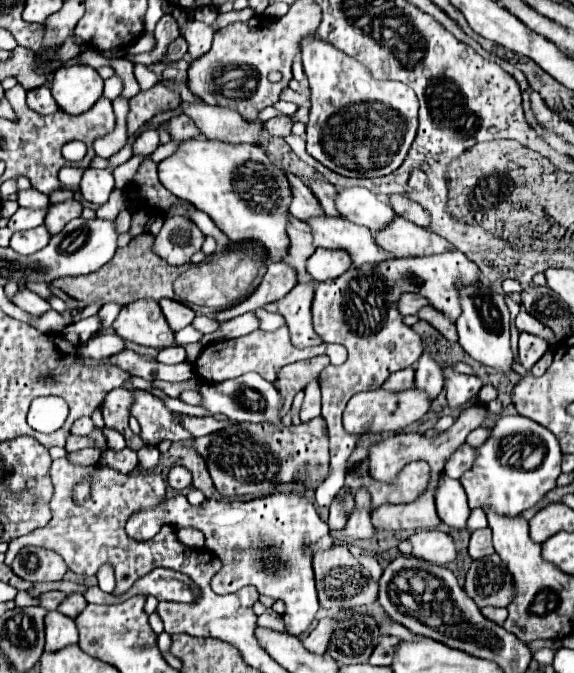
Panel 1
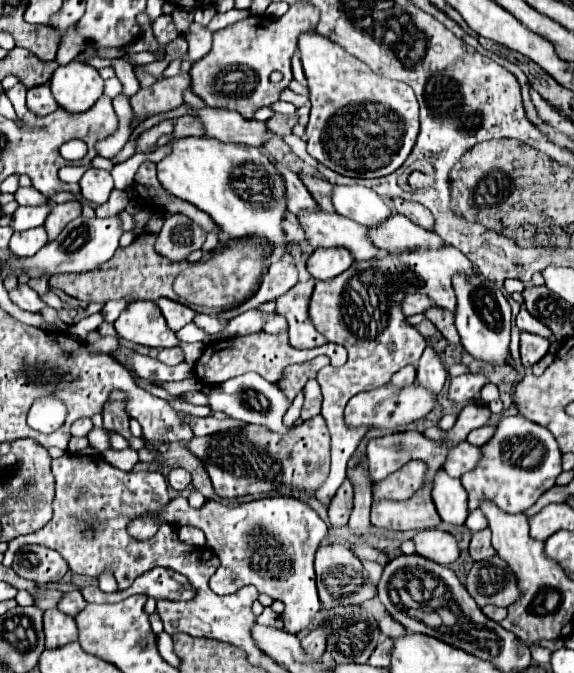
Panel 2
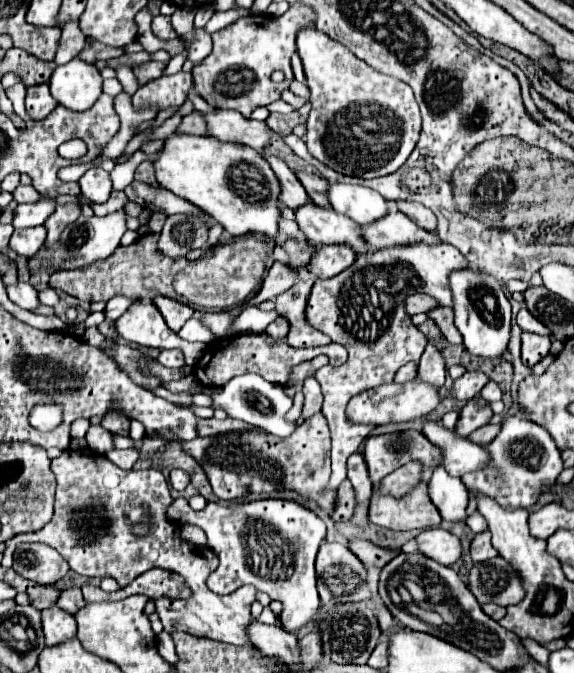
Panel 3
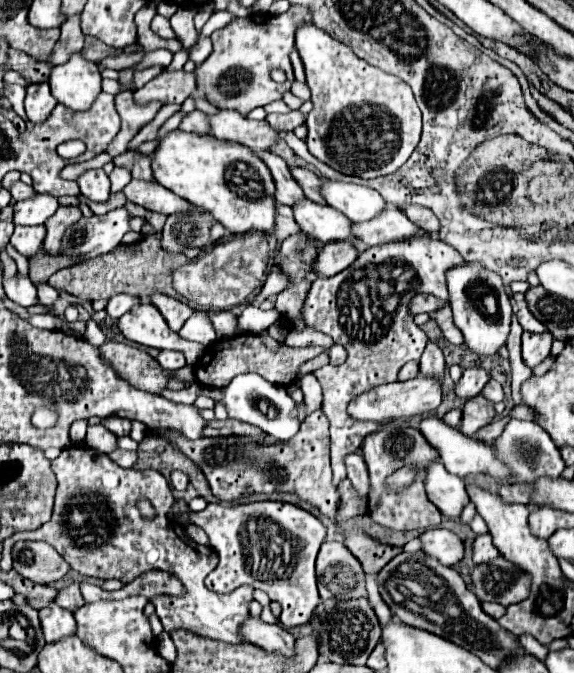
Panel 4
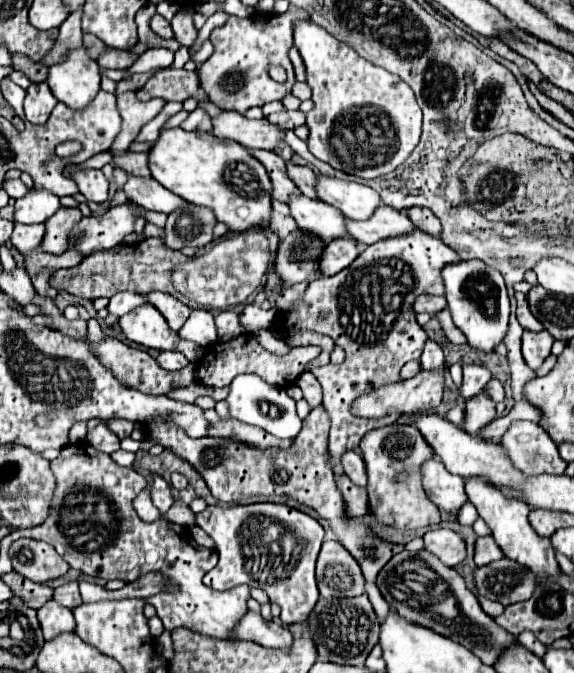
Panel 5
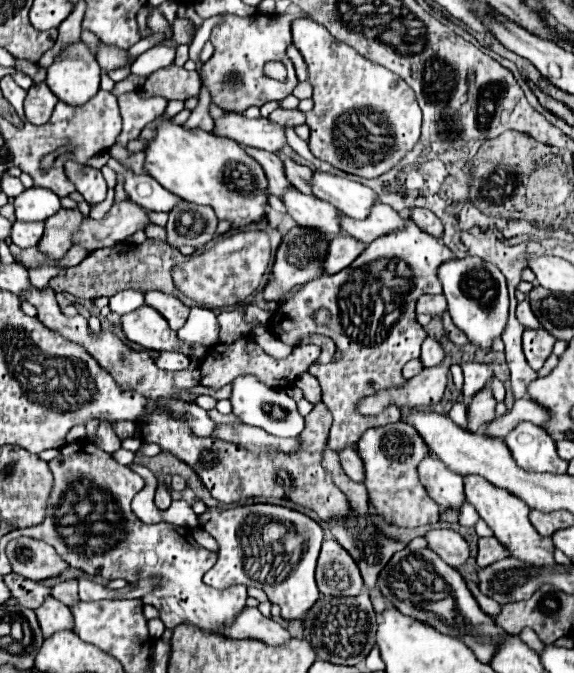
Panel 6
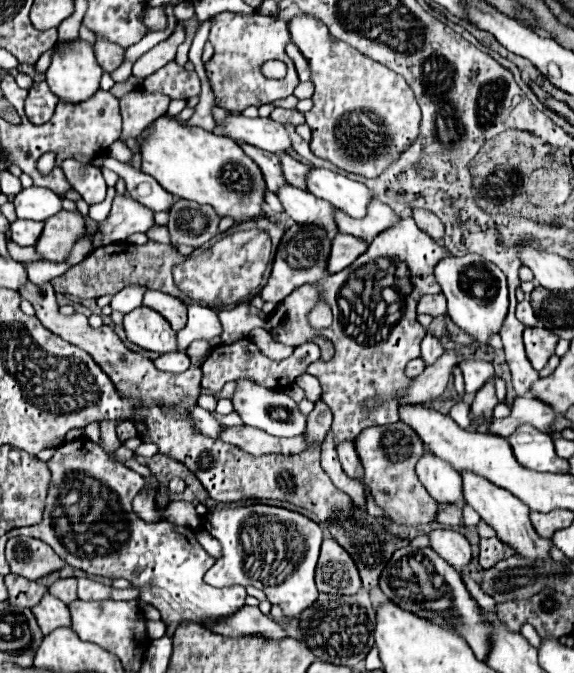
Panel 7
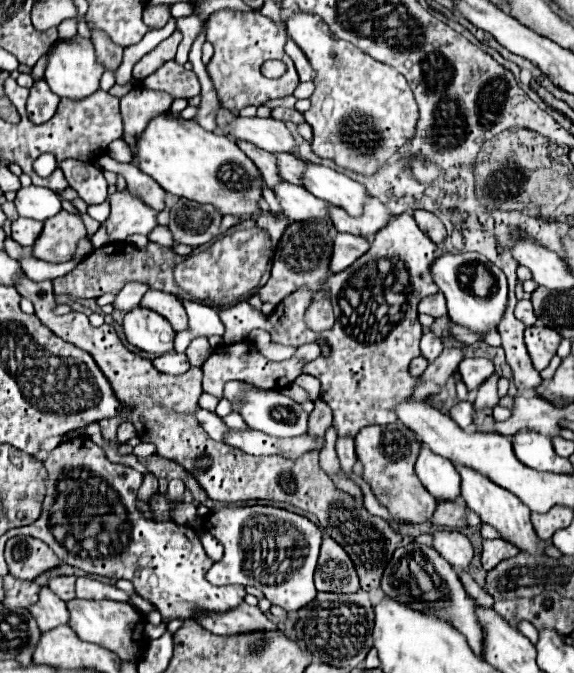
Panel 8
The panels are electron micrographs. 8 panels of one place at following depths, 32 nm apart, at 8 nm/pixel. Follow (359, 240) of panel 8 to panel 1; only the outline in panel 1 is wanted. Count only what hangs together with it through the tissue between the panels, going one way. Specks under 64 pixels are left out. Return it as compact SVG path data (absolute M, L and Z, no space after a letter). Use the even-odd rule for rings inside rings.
M316 248L316 252L306 260L306 270L316 282L326 282L342 276L352 266L348 252L338 252L330 248Z

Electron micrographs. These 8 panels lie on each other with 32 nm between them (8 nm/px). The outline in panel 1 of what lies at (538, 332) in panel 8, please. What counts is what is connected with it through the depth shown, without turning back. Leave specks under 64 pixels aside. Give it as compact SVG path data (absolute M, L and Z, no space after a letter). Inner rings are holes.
M522 332L520 334L520 344L518 344L518 352L520 352L520 364L526 368L526 370L530 370L544 354L546 354L546 350L548 350L548 346L546 346L546 340L542 340L542 338L538 338L538 336L530 336L530 334L526 334L526 332Z

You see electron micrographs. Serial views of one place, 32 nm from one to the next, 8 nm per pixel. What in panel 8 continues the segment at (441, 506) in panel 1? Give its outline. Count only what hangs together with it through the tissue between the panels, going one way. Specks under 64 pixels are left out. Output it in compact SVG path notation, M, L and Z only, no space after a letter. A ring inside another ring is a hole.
M422 444L416 458L416 474L424 488L438 500L456 500L460 496L460 476L450 460L434 454Z

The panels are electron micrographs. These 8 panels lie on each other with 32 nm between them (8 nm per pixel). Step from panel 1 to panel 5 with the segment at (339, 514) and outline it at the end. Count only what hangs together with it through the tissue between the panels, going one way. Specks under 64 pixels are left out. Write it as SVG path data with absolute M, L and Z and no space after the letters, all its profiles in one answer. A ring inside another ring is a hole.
M344 474L340 478L336 478L336 486L344 494L346 516L364 516L364 514L368 514L368 496L366 496L364 488L358 488L356 484L352 484L350 478L344 476Z

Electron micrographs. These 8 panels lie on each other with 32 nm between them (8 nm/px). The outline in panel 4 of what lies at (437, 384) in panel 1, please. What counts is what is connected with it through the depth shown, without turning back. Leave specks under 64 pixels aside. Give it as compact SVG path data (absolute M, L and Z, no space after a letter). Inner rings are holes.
M428 342L426 350L420 358L420 372L428 374L428 376L440 376L442 378L444 370L446 370L446 362L444 362L442 350L434 342Z

